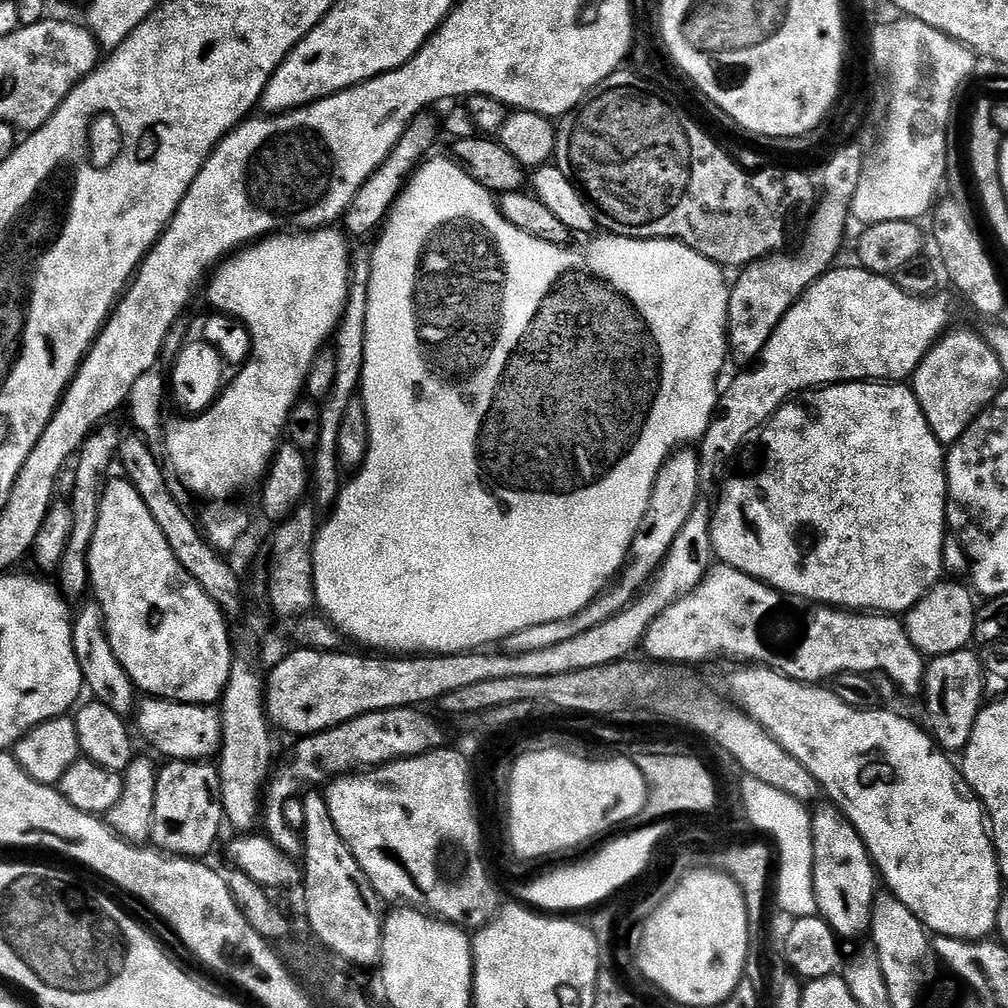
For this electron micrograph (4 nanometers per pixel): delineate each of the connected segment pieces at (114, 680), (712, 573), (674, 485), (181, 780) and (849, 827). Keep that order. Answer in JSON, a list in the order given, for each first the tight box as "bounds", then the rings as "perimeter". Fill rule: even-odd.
[{"bounds":[72,602,138,717],"perimeter":[[[89,602],[80,613],[75,613],[72,621],[72,641],[74,642],[74,658],[78,658],[78,666],[82,670],[84,688],[92,691],[99,703],[110,706],[119,716],[127,717],[128,711],[137,703],[138,689],[129,678],[124,667],[118,662],[114,650],[110,646],[110,638],[104,629],[104,615],[100,606]]]},{"bounds":[642,563,926,696],"perimeter":[[[713,563],[712,569],[678,602],[674,602],[650,626],[644,636],[642,652],[652,662],[664,666],[696,666],[699,660],[716,660],[725,656],[728,660],[741,660],[744,666],[759,666],[772,672],[799,680],[801,684],[819,685],[845,674],[865,674],[885,671],[893,679],[904,696],[921,695],[926,671],[925,657],[910,642],[903,623],[892,614],[869,614],[841,610],[831,606],[813,606],[801,596],[787,596],[784,592],[755,580],[742,570],[734,570],[728,564]]]},{"bounds":[502,446,702,655],"perimeter":[[[681,446],[675,449],[667,462],[658,470],[648,509],[642,518],[640,528],[636,531],[636,537],[632,539],[628,559],[615,583],[603,594],[597,596],[592,603],[585,606],[581,612],[570,618],[558,622],[544,622],[542,626],[530,626],[526,630],[518,630],[510,634],[502,642],[503,655],[531,654],[534,650],[546,650],[550,646],[558,646],[558,642],[566,642],[570,638],[575,638],[577,634],[586,634],[586,630],[594,630],[594,626],[624,611],[636,599],[641,589],[660,571],[670,546],[674,546],[674,538],[682,534],[682,526],[686,526],[686,522],[692,517],[692,511],[701,503],[700,491],[702,491],[702,485],[699,451],[692,446]]]},{"bounds":[151,760,226,858],"perimeter":[[[173,760],[165,763],[165,768],[161,767],[156,774],[156,797],[154,798],[154,818],[152,819],[152,835],[151,843],[155,845],[159,851],[170,856],[182,856],[185,858],[204,858],[208,851],[216,844],[216,839],[220,836],[220,827],[224,828],[226,821],[223,810],[222,790],[220,789],[219,773],[217,769],[208,762],[197,762],[195,760]]]},{"bounds":[811,806,878,937],"perimeter":[[[835,806],[811,813],[814,846],[814,894],[816,910],[836,932],[837,937],[860,936],[872,927],[872,903],[878,891],[878,873],[872,855],[858,830]]]}]

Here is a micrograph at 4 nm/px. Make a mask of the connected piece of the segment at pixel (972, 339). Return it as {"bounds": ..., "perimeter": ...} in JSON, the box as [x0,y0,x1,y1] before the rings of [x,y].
{"bounds":[910,330,1006,446],"perimeter":[[[952,330],[928,352],[927,358],[911,377],[910,387],[938,442],[951,446],[958,442],[958,438],[962,438],[964,431],[1002,391],[1003,384],[1000,383],[1003,380],[1006,380],[1006,373],[987,339],[983,340],[972,332]]]}

